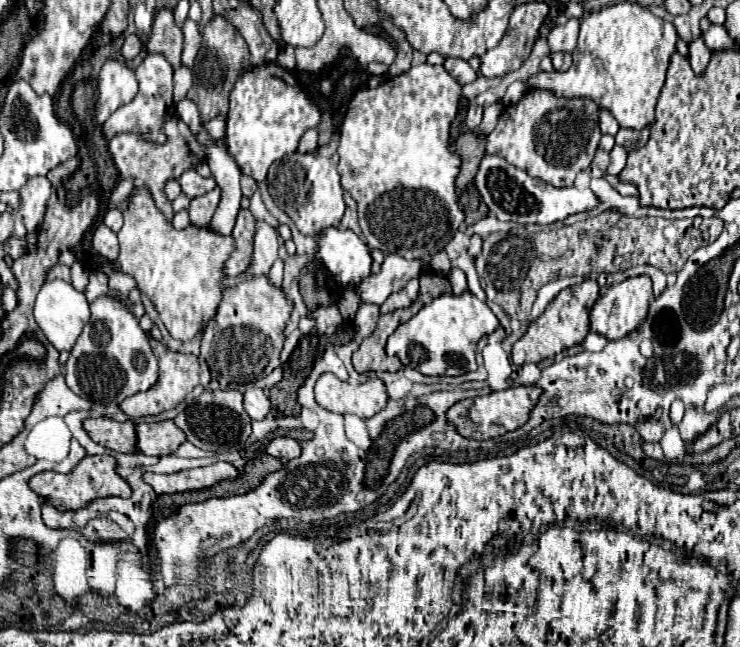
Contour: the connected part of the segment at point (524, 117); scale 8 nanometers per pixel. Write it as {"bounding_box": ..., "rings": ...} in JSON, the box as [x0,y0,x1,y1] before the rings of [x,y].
{"bounding_box":[487,88,601,188],"rings":[[[529,88],[517,104],[503,108],[495,130],[487,136],[487,152],[503,156],[533,178],[563,188],[571,186],[575,176],[593,162],[601,136],[599,106],[593,100],[563,98],[551,90]]]}

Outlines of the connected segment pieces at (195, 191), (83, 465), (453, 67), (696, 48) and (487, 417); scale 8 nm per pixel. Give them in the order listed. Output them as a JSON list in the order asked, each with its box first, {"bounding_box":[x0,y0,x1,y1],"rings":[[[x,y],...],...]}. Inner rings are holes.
[{"bounding_box":[179,170,217,198],"rings":[[[187,170],[179,176],[179,184],[183,188],[183,192],[189,196],[189,198],[197,198],[197,196],[203,196],[205,192],[211,192],[217,184],[215,184],[215,178],[203,178],[201,174],[197,174],[195,170]]]},{"bounding_box":[29,456,131,512],"rings":[[[85,456],[69,474],[57,474],[57,472],[39,472],[29,480],[29,488],[37,492],[45,502],[53,504],[59,512],[65,510],[79,510],[87,506],[95,498],[107,498],[107,496],[119,496],[129,498],[131,488],[129,484],[115,472],[117,462],[111,456]]]},{"bounding_box":[445,58,475,84],"rings":[[[447,58],[445,60],[445,70],[449,70],[449,74],[459,82],[459,84],[467,84],[475,78],[475,72],[469,68],[467,62],[463,62],[461,58]]]},{"bounding_box":[689,38,711,74],"rings":[[[697,38],[689,44],[689,62],[691,62],[691,68],[701,74],[709,62],[709,56],[711,56],[711,50],[705,46],[703,38]]]},{"bounding_box":[447,386,541,440],"rings":[[[513,386],[501,392],[491,392],[487,396],[479,396],[473,398],[465,410],[465,414],[461,414],[459,408],[449,408],[447,410],[447,422],[451,426],[455,426],[455,430],[471,440],[489,440],[489,438],[497,438],[503,436],[509,430],[517,430],[519,426],[523,426],[529,418],[531,408],[537,404],[537,398],[541,394],[541,388],[537,386]]]}]

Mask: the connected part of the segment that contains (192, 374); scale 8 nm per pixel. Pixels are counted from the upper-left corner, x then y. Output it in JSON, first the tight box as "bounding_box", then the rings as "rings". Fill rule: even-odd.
{"bounding_box":[119,342,199,418],"rings":[[[151,342],[151,348],[153,348],[153,354],[159,360],[159,380],[149,390],[139,392],[139,394],[133,394],[133,396],[125,398],[119,404],[119,408],[129,418],[141,418],[141,416],[151,416],[151,414],[161,414],[165,410],[171,410],[179,402],[183,402],[185,396],[199,384],[199,362],[197,362],[197,356],[171,352],[163,342]]]}

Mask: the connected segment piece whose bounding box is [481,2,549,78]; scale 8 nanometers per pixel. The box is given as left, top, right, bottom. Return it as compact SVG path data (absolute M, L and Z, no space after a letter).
M543 2L517 6L509 18L503 40L495 48L487 50L481 58L481 74L487 78L495 78L517 70L527 60L547 12L549 8Z

